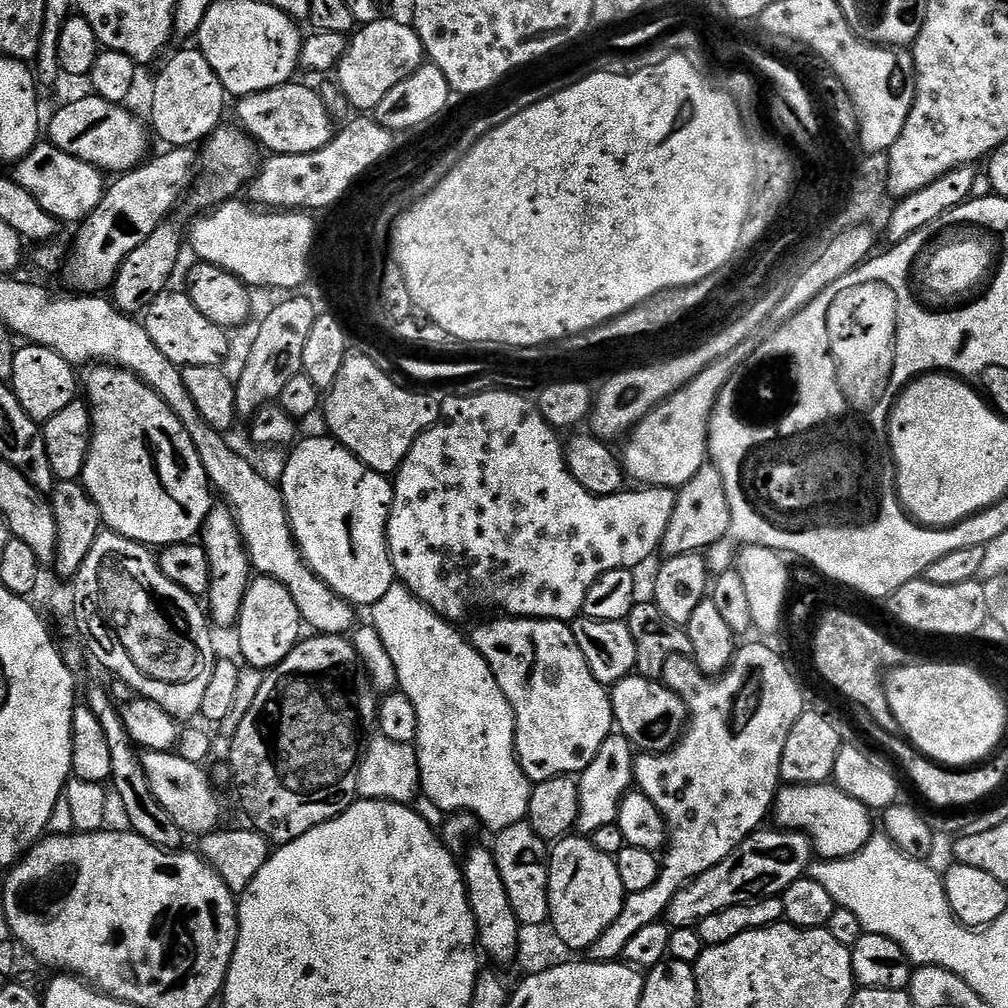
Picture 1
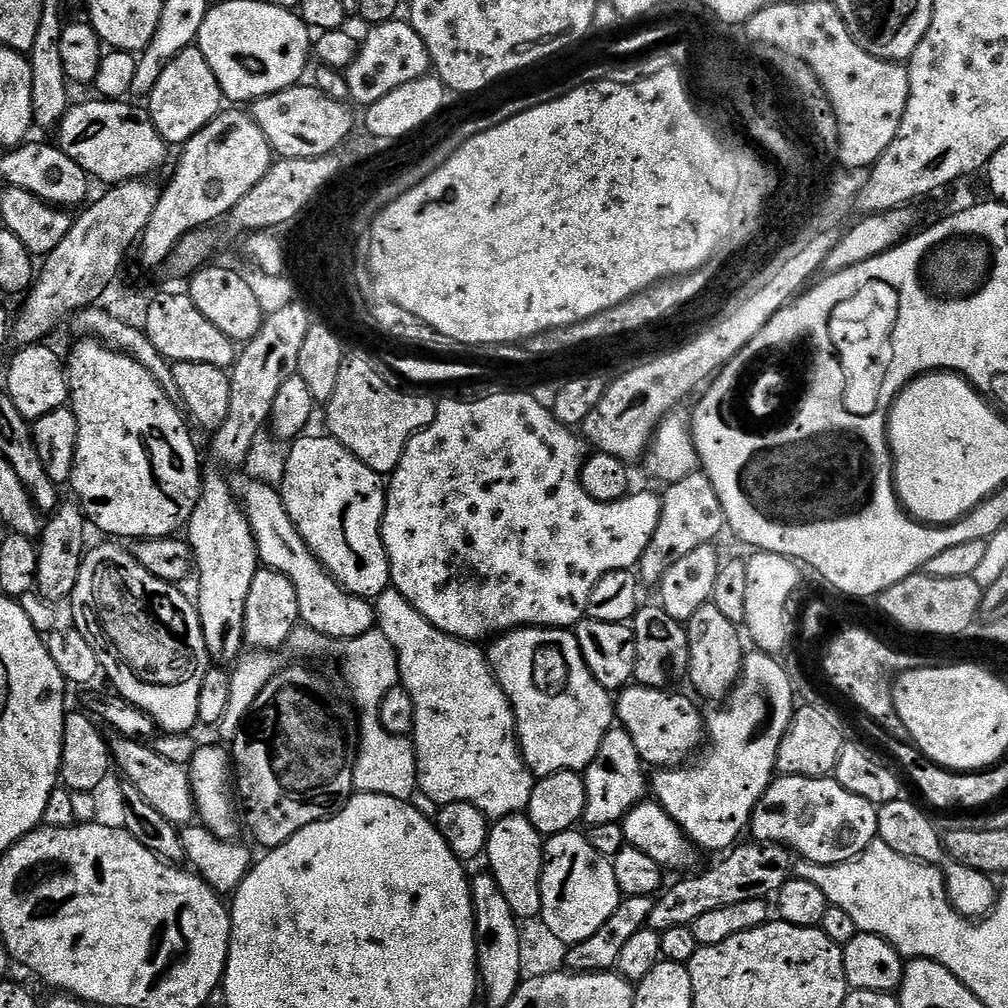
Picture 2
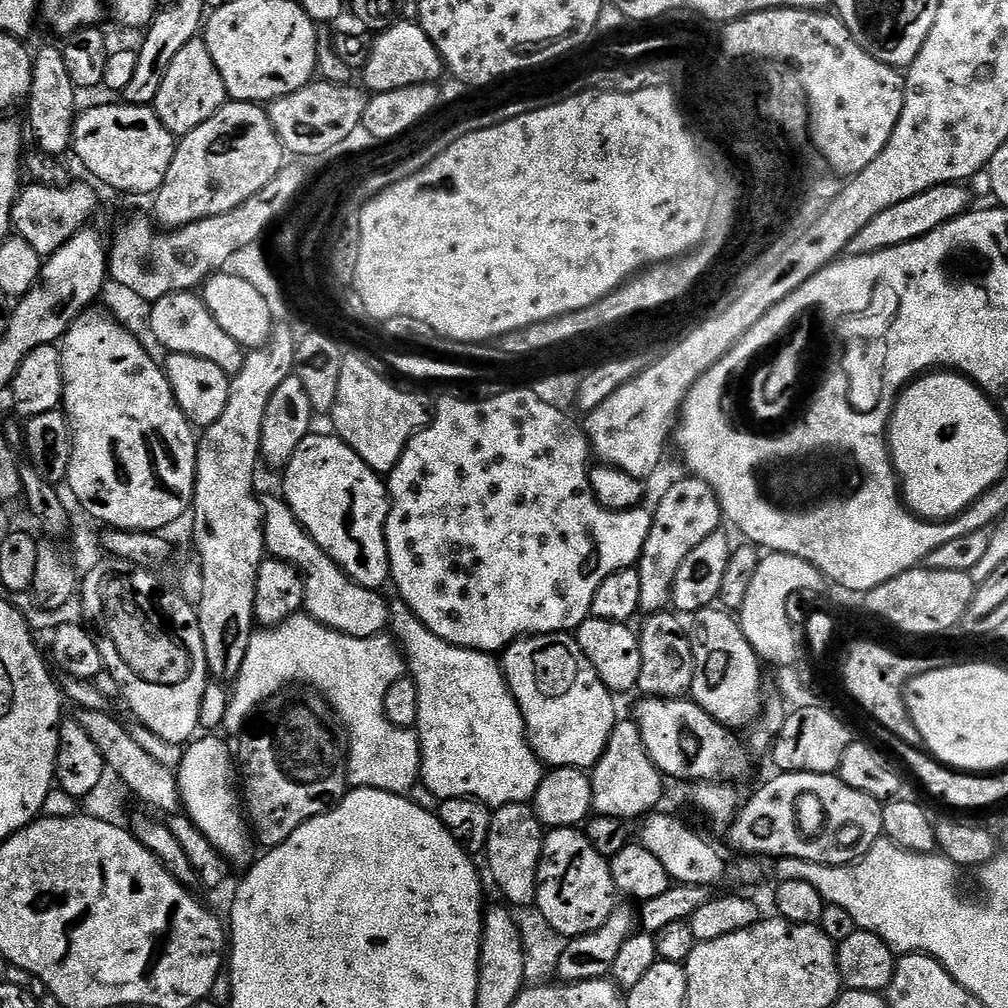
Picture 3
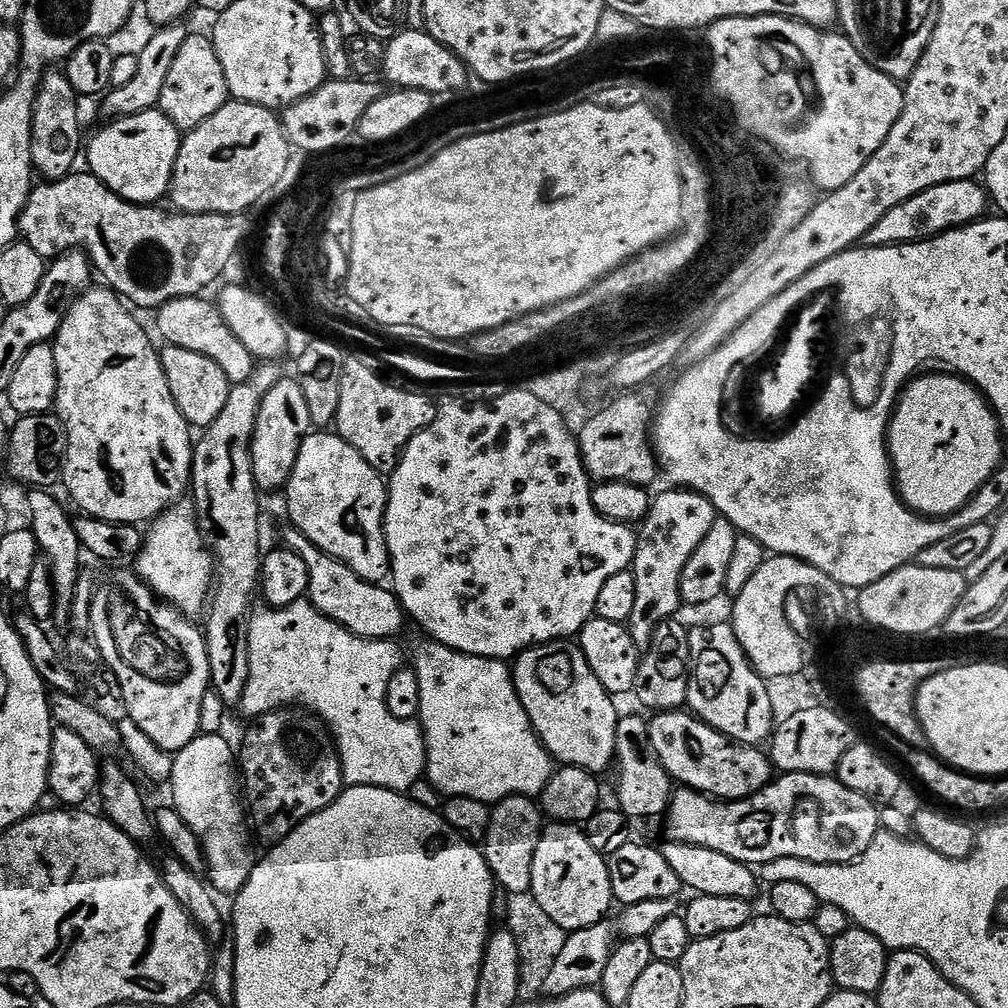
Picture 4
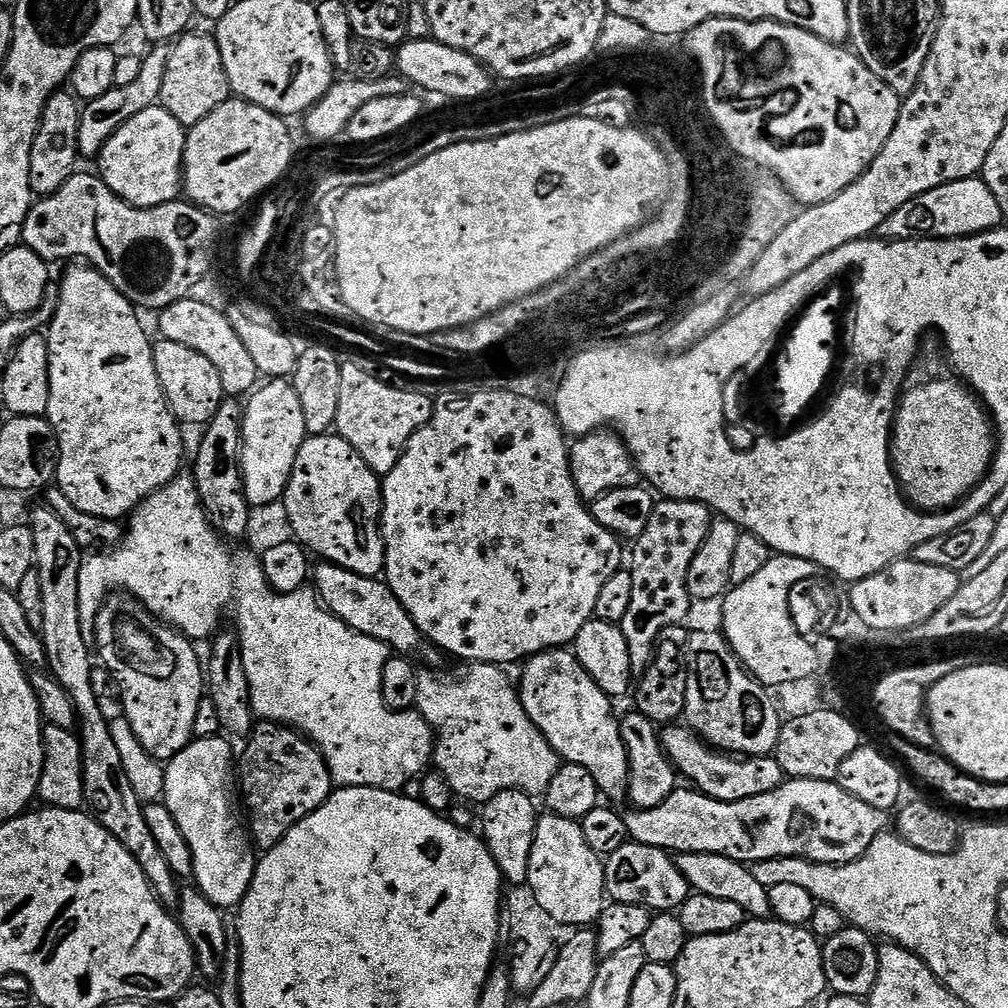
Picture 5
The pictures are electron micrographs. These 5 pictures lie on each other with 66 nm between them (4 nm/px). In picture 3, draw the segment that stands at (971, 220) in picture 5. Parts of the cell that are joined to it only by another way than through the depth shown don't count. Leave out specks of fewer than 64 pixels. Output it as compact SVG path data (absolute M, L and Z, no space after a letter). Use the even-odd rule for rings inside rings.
M963 183L934 186L922 194L914 194L914 198L906 198L906 202L898 202L898 206L890 206L890 210L882 210L878 218L872 219L868 225L858 230L848 244L847 255L865 256L905 244L911 240L922 238L934 230L943 229L946 222L965 215L968 208L968 192Z

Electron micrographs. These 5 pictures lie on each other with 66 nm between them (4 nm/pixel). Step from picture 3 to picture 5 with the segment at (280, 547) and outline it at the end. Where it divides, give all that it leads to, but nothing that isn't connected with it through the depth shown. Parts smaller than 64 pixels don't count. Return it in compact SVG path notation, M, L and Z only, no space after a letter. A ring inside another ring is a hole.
M327 562L317 563L314 568L314 587L316 595L319 596L321 604L328 609L332 615L337 616L342 622L346 622L354 629L355 632L366 634L370 638L374 638L378 642L387 644L389 649L396 654L412 654L408 652L416 652L422 645L422 637L418 626L410 618L410 614L402 606L402 602L398 602L395 594L388 589L387 583L383 579L374 576L359 576L345 568L339 568L337 564L329 564Z

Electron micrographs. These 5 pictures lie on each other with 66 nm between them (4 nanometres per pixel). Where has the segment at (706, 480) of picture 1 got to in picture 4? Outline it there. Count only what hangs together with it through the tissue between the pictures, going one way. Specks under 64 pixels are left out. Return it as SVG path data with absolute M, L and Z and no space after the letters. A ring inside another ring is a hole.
M679 486L669 489L652 496L648 517L640 521L636 533L636 553L630 569L634 574L635 601L626 627L642 650L652 641L654 630L673 619L682 608L682 570L718 518L716 507L702 494Z

